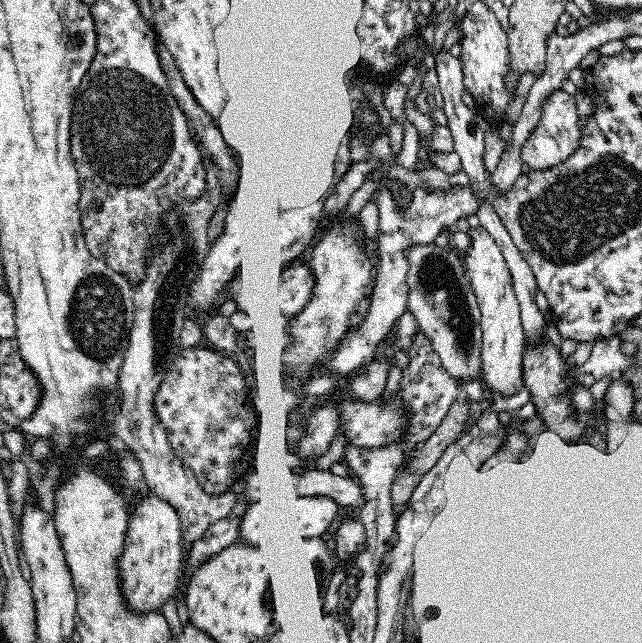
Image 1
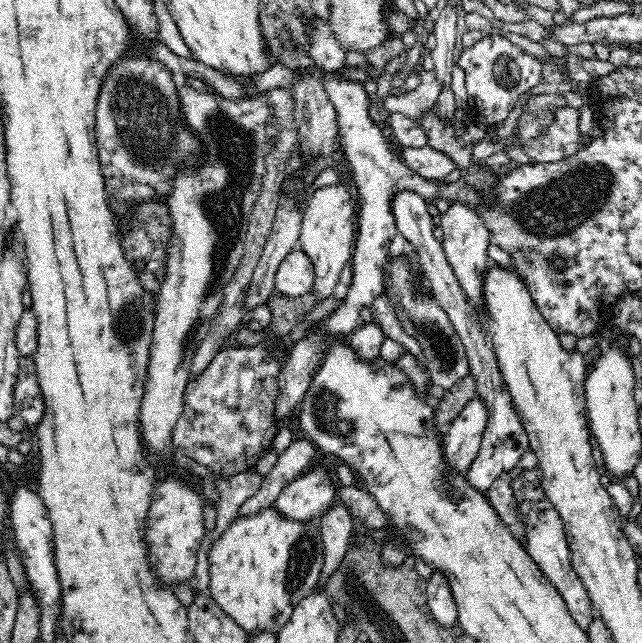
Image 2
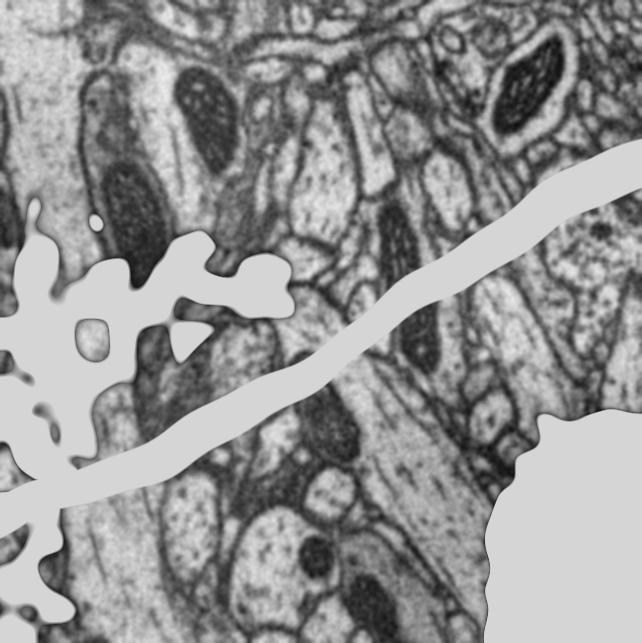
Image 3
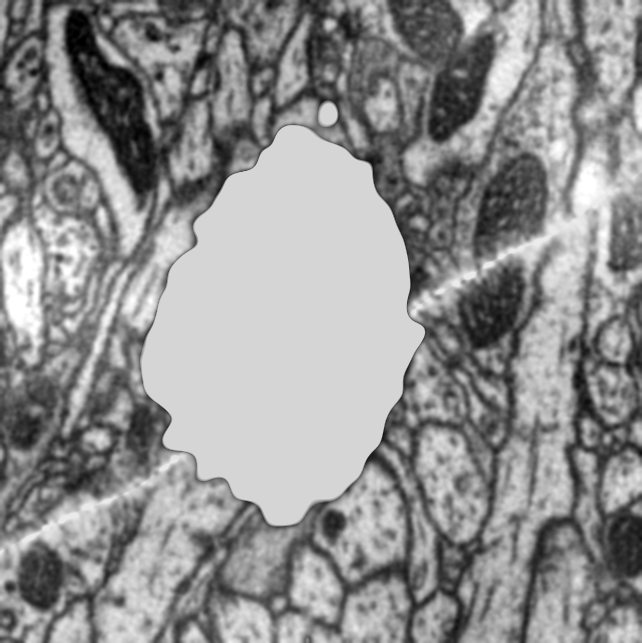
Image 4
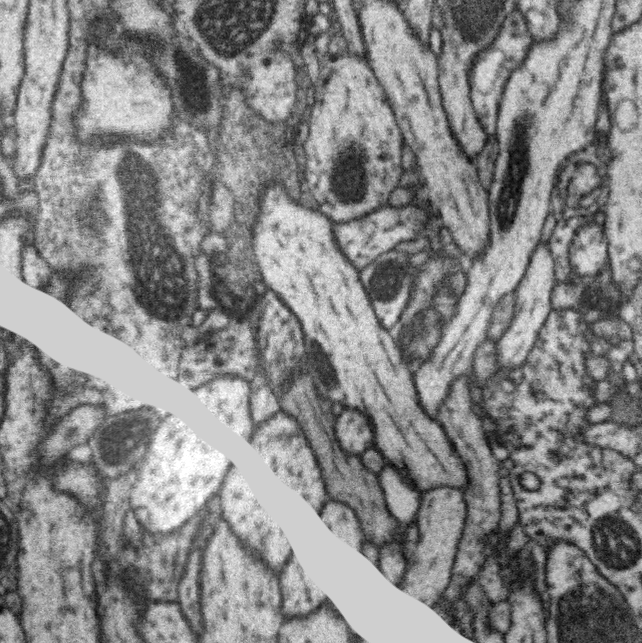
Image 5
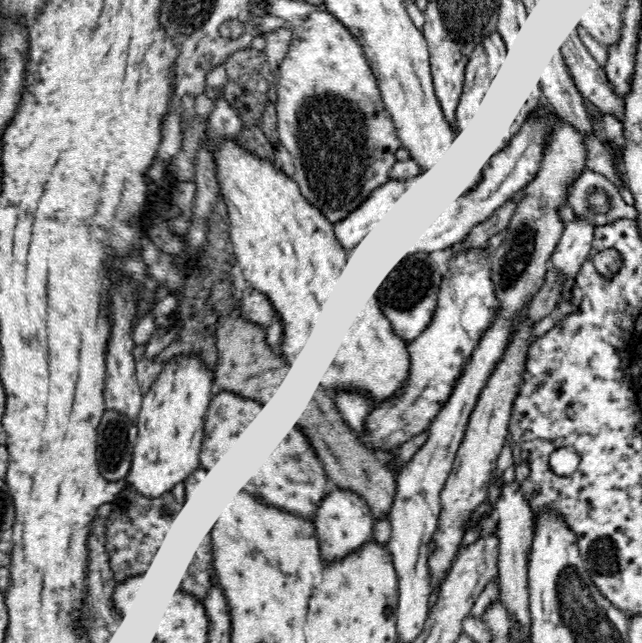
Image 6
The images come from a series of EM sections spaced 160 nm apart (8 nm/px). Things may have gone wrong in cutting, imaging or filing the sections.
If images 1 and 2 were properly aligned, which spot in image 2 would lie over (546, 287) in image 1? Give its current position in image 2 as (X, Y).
(526, 277)

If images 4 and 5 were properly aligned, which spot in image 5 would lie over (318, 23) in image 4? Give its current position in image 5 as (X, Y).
(338, 15)

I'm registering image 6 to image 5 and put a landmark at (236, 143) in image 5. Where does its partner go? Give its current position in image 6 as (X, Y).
(208, 143)

